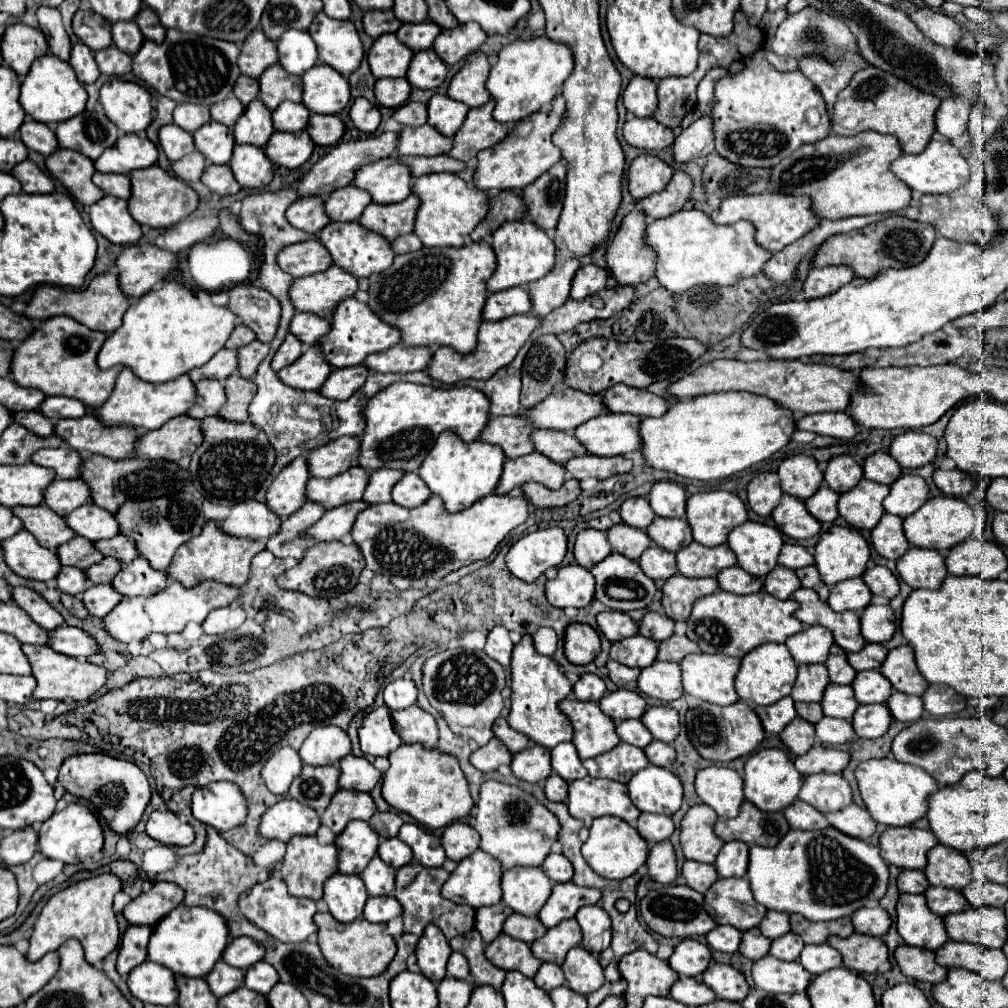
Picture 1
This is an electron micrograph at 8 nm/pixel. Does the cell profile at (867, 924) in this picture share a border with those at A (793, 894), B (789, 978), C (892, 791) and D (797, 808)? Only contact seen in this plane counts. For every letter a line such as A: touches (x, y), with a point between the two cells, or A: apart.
A: touches (862, 907)
B: apart
C: apart
D: apart

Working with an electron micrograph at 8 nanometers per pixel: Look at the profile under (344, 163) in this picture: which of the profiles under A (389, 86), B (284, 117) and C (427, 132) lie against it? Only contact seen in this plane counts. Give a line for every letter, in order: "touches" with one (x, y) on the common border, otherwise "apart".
A: apart
B: apart
C: touches (396, 142)

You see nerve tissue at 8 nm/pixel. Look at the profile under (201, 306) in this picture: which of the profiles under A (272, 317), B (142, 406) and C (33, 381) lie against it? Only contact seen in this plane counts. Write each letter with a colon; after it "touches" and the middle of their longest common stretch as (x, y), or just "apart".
A: touches (232, 313)
B: touches (152, 382)
C: touches (96, 356)

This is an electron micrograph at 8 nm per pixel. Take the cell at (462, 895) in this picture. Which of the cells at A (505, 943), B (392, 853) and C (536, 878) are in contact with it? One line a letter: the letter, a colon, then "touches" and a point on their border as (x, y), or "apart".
A: apart
B: apart
C: touches (500, 886)

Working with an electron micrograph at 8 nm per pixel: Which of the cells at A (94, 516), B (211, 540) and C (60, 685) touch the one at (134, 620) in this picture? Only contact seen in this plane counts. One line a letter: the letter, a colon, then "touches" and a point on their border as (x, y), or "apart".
A: apart
B: touches (203, 581)
C: apart

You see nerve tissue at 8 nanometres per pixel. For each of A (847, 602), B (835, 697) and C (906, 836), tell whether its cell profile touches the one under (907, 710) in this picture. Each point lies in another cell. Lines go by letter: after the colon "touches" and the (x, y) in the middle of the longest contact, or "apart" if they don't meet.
A: apart
B: apart
C: apart

